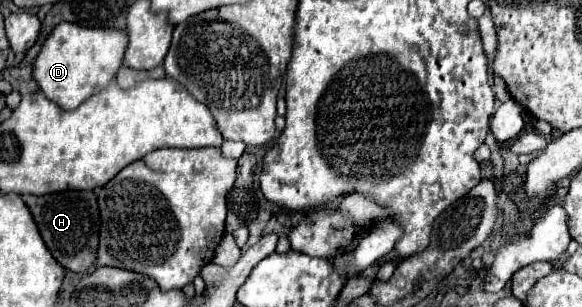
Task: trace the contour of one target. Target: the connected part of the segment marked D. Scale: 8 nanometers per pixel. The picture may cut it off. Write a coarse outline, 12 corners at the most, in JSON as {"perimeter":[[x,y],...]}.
{"perimeter":[[61,22],[33,64],[51,102],[73,110],[113,82],[125,30]]}

